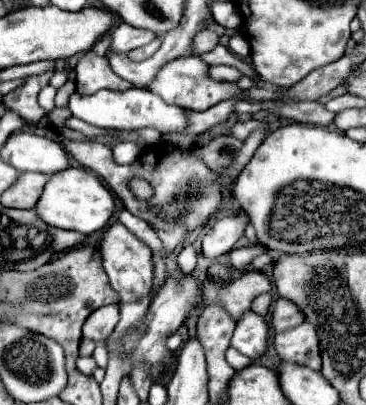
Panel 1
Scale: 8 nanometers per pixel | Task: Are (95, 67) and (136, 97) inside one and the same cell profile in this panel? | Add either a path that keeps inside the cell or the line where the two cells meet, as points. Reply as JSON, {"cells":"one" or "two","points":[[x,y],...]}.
{"cells":"two","points":[[77,91],[83,96],[92,96],[99,92],[99,90],[107,89],[124,92],[134,87]]}

